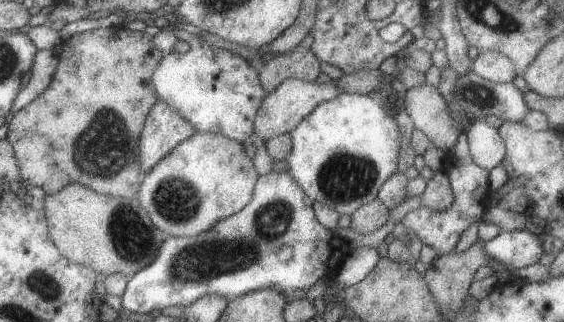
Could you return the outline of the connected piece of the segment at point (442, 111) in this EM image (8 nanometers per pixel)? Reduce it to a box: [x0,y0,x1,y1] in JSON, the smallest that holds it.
[402,83,460,153]

